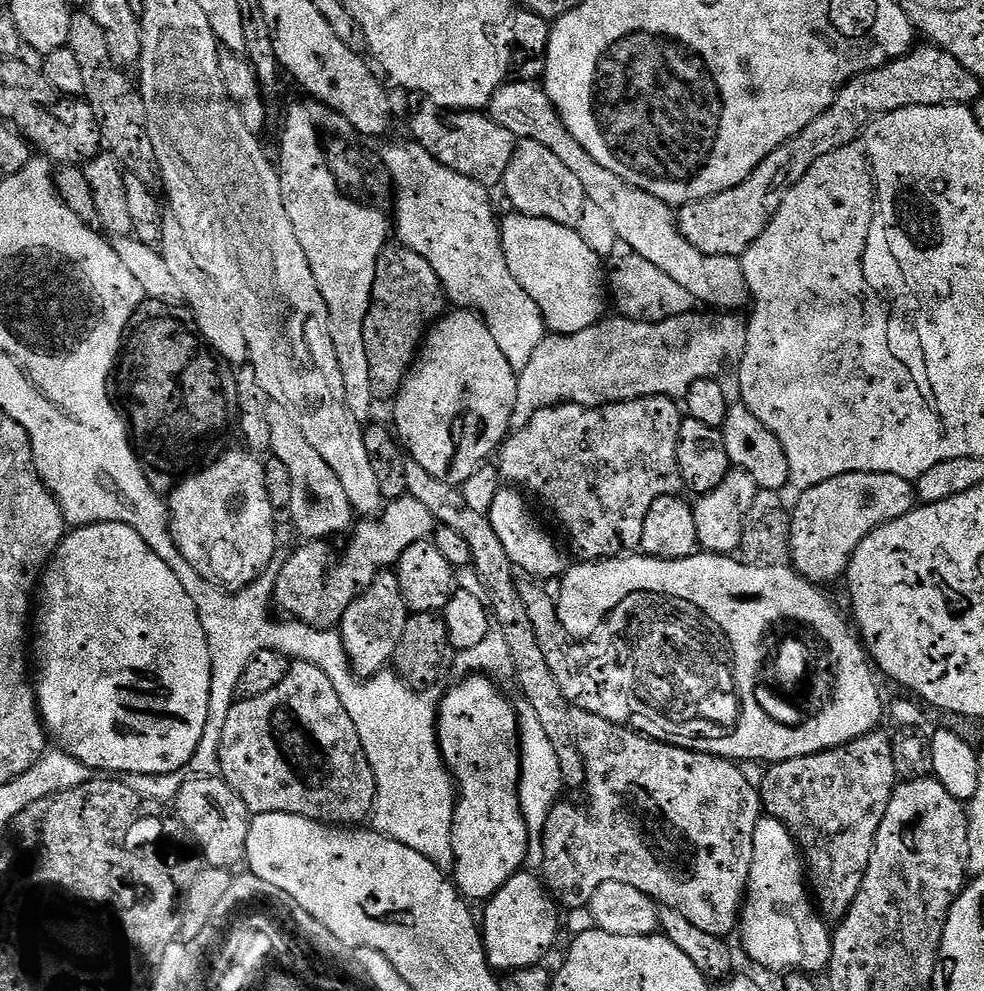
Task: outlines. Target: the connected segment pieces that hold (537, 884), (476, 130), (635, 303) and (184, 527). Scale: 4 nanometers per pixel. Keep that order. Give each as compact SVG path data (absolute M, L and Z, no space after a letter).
M528 870L517 872L483 908L484 953L489 968L497 973L515 972L518 968L535 968L548 950L557 947L556 935L560 928L562 932L562 912L539 875Z
M427 98L421 99L419 102L421 104L414 105L408 112L408 128L412 131L411 139L420 144L422 150L426 150L426 154L430 154L435 160L442 162L442 166L478 182L486 189L499 189L504 183L506 170L514 158L514 150L518 143L516 136L510 134L510 130L506 130L506 126L498 126L498 122L494 122L492 117L483 111L439 108L434 101Z
M619 242L606 257L606 288L610 293L611 303L612 300L616 303L615 311L630 320L665 320L691 312L698 304L690 290L678 286L678 282L658 270L658 266L646 262L646 258L638 254L638 250Z
M240 446L234 449L233 452L231 452L231 450L225 451L213 464L209 464L207 468L201 468L199 472L194 472L192 475L184 477L184 479L172 489L170 495L167 497L166 503L170 517L170 531L174 542L182 554L182 558L186 558L186 562L190 562L190 566L194 566L194 570L198 570L198 574L203 580L209 580L209 582L224 590L239 590L248 584L254 583L263 572L269 571L269 569L273 567L272 559L276 556L276 516L278 516L278 512L277 509L272 507L270 494L266 494L264 460L261 459L257 453L245 450Z

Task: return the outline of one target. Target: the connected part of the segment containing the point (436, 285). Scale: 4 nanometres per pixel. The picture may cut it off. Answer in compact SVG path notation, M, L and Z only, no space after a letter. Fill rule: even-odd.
M399 242L389 243L382 250L378 258L378 270L374 270L372 301L364 323L373 401L395 401L428 329L445 315L444 304L446 305L446 297L442 282L438 274L434 274L434 266L430 266L430 262L422 258L422 254L414 254L414 250Z

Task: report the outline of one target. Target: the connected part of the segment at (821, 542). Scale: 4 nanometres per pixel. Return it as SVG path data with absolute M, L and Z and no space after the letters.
M851 472L810 486L790 508L791 567L812 584L825 586L847 573L858 545L876 528L910 514L917 507L915 483L889 472Z

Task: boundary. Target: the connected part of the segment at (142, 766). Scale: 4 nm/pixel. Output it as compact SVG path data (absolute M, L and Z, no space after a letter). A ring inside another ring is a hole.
M88 524L85 528L69 531L67 535L65 535L64 541L60 543L58 550L51 558L50 567L40 578L38 595L35 597L34 604L34 644L36 640L36 652L34 648L34 656L35 659L36 656L40 659L40 677L35 677L34 687L36 690L36 704L40 707L40 719L43 720L49 737L51 737L55 743L57 740L57 742L60 743L57 745L59 745L66 754L78 758L78 762L82 762L86 767L100 774L124 774L120 772L129 772L132 776L151 778L184 769L190 762L190 758L194 758L194 754L198 750L198 742L202 742L202 730L206 730L206 714L210 710L212 659L210 658L210 646L206 638L206 630L202 630L202 622L198 618L198 610L194 606L194 598L190 598L190 594L186 594L186 586L182 586L182 582L178 582L178 574L174 574L174 570L170 570L170 566L166 566L166 562L162 562L162 558L158 558L158 554L154 554L154 550L150 550L150 546L146 546L146 542L142 542L138 530L134 530L125 524Z

